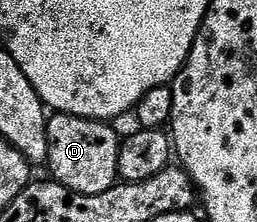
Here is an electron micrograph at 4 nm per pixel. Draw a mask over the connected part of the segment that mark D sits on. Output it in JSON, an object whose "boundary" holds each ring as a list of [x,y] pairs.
{"boundary":[[[55,113],[47,122],[49,151],[45,162],[51,168],[50,176],[60,185],[81,195],[101,195],[120,180],[120,134],[115,134],[114,124],[90,121],[68,113]]]}

